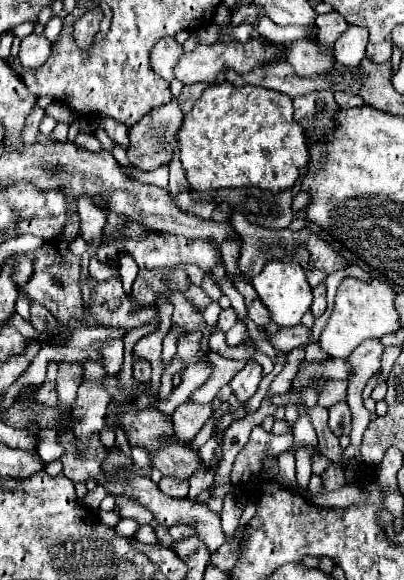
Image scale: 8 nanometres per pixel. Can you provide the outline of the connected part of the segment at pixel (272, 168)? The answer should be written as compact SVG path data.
M229 82L211 84L203 92L203 96L195 102L193 110L183 120L183 128L179 130L179 148L181 148L181 164L183 164L183 170L185 170L185 178L187 178L189 186L191 186L191 190L201 192L201 194L207 194L207 192L213 192L213 190L219 190L219 188L249 188L249 186L269 190L269 192L283 192L283 190L289 190L289 188L295 186L295 182L301 176L301 168L309 164L309 150L307 150L307 144L305 144L305 134L303 134L303 128L293 120L291 98L277 92L277 90L265 90L261 86L233 88L233 86L229 86Z

